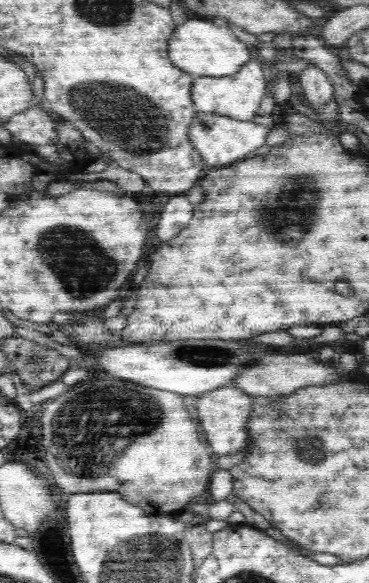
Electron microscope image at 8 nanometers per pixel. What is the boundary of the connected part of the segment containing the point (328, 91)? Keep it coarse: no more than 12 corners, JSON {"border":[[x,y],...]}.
{"border":[[316,63],[299,74],[315,111],[333,100],[335,89]]}

